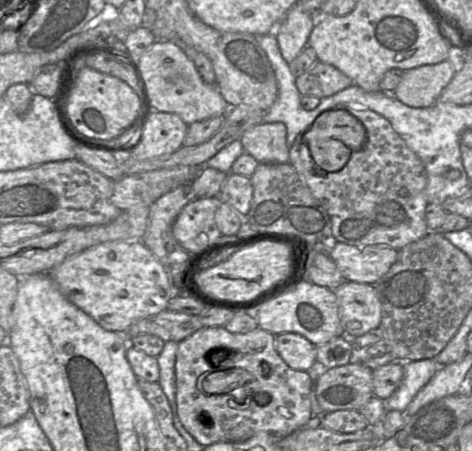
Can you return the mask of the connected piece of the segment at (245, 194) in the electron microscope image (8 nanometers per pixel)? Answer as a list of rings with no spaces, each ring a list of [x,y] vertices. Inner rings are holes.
[[[232,172],[228,173],[219,197],[222,201],[230,204],[240,215],[246,216],[253,197],[250,177]]]

